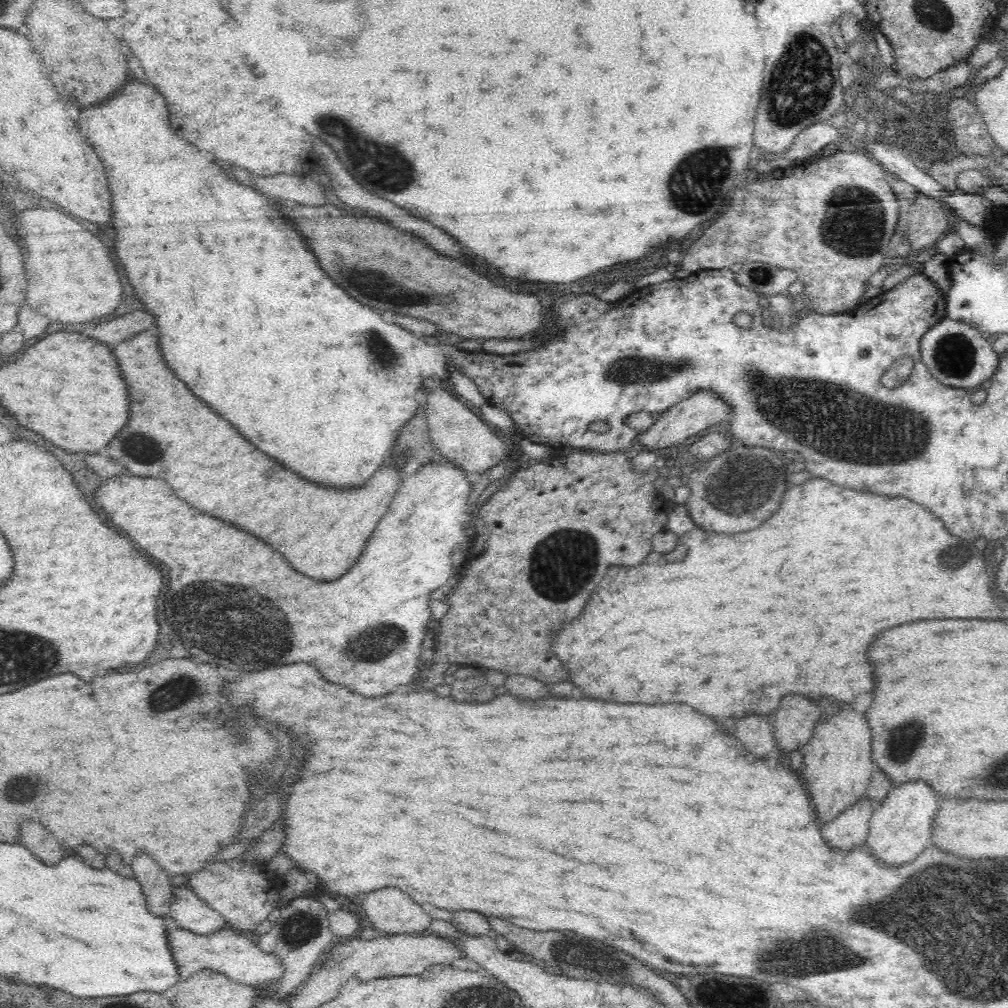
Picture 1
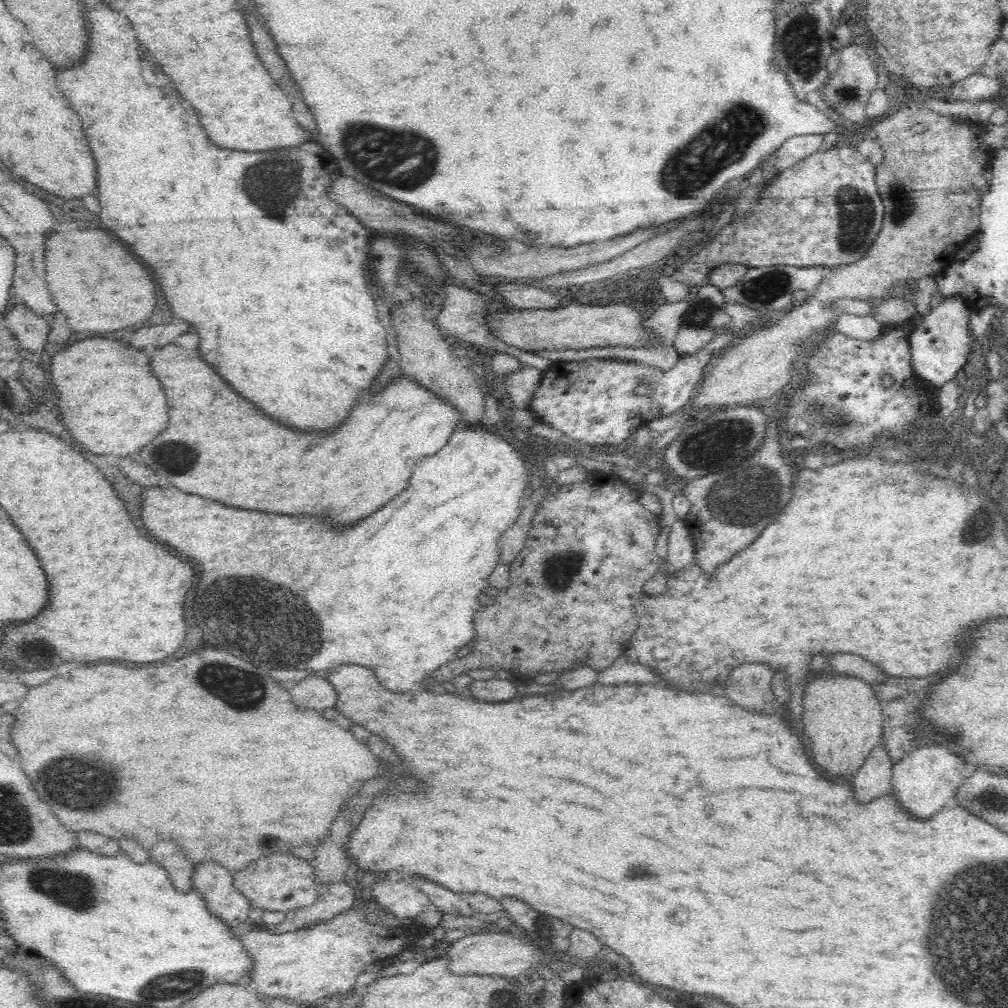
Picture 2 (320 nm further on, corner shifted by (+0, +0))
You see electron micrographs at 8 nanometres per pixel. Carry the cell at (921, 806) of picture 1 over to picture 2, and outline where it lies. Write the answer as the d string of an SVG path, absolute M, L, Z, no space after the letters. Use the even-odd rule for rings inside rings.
M937 743L920 745L893 764L891 790L902 808L906 808L912 816L926 820L941 808L955 804L958 787L966 780L968 773L965 761L952 747Z

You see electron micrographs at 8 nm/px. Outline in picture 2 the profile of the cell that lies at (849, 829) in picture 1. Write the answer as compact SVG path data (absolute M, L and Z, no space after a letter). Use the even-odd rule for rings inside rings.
M882 739L868 754L864 765L854 774L854 796L858 802L870 802L892 789L892 759Z

